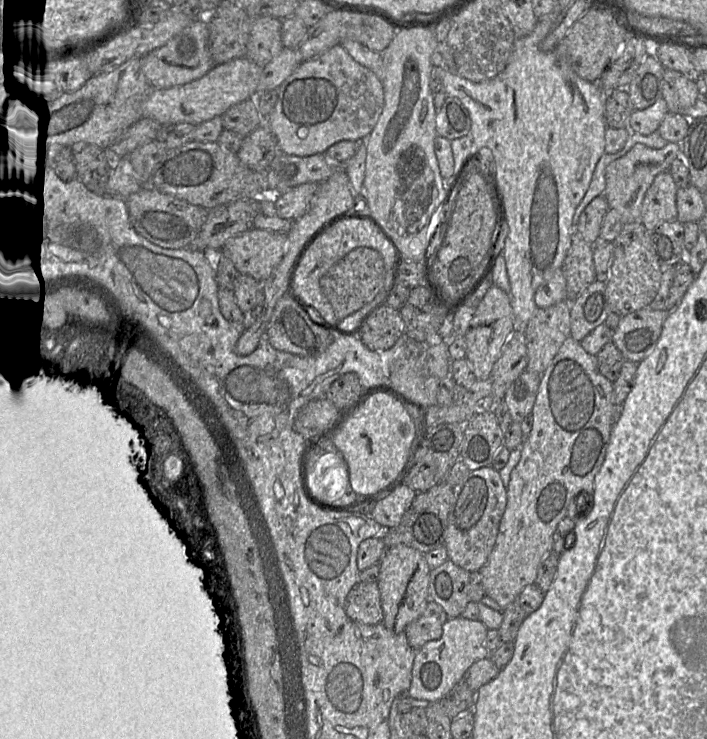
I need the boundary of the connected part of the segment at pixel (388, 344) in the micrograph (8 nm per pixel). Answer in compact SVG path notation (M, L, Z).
M384 303L366 317L357 335L369 350L385 351L392 348L403 334L404 322L400 309Z

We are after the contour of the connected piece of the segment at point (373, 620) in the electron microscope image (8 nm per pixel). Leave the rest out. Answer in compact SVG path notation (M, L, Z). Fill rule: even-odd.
M358 582L346 597L345 609L348 617L354 621L366 625L383 623L384 613L378 583Z

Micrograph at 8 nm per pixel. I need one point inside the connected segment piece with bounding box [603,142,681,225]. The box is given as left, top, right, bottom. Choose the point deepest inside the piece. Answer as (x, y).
(628, 178)

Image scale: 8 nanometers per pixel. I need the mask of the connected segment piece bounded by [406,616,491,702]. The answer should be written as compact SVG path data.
M462 616L449 618L443 626L442 637L427 642L416 650L412 668L412 681L406 695L418 700L439 702L462 680L468 669L477 661L490 656L486 646L488 628L480 620Z

